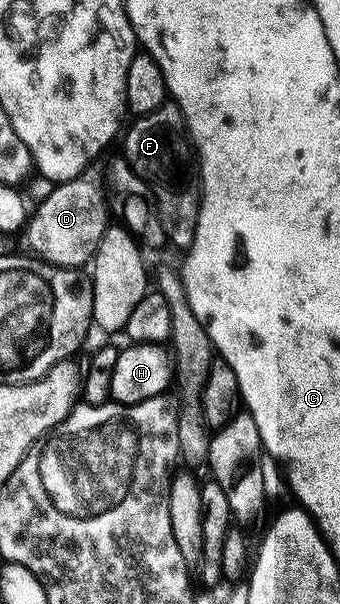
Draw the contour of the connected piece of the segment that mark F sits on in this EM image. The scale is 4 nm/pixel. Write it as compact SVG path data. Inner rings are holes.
M166 102L159 105L154 112L146 116L136 117L134 124L124 129L125 149L123 155L125 161L135 170L140 180L149 185L149 191L155 197L155 213L162 222L162 233L170 245L188 250L193 244L195 230L199 222L199 210L201 209L201 169L199 157L194 149L193 142L185 126L185 116L177 108L176 104Z

